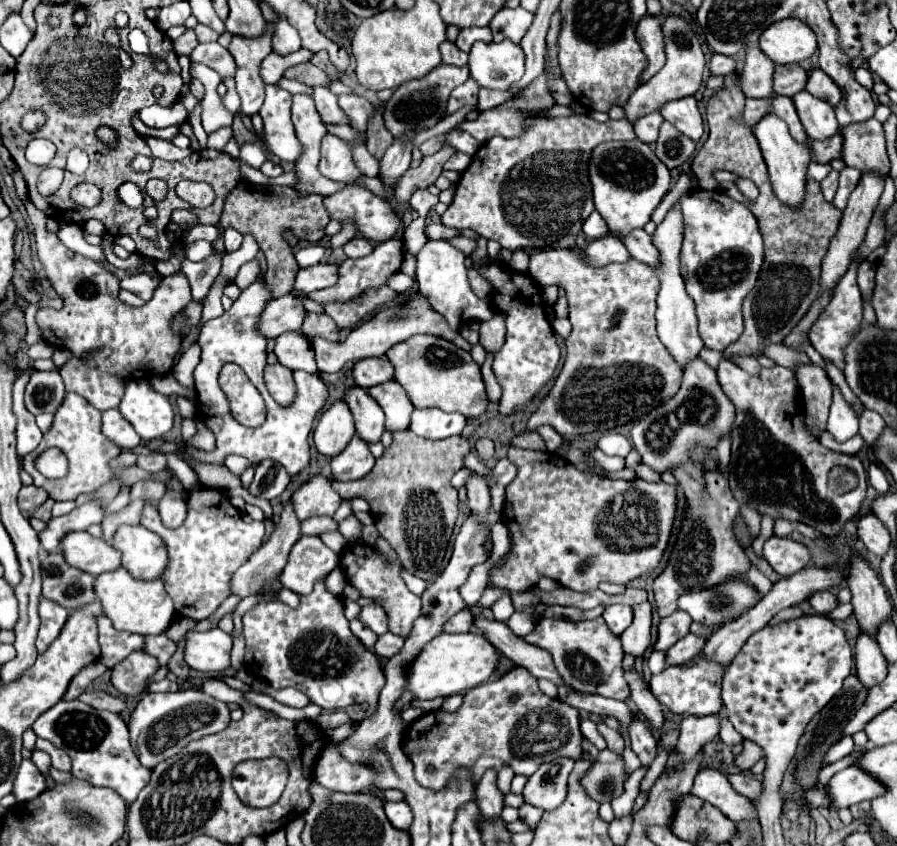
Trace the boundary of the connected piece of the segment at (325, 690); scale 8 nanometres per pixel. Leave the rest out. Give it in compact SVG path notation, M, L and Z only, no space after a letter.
M319 582L315 592L301 598L299 608L289 608L279 598L257 602L243 616L243 634L247 640L245 666L257 678L263 678L273 688L295 688L301 690L313 704L323 710L339 710L351 704L367 702L369 708L375 708L377 696L385 684L385 674L373 652L365 650L363 644L349 630L349 620L343 614L343 604L339 596L333 596L325 590L325 584Z

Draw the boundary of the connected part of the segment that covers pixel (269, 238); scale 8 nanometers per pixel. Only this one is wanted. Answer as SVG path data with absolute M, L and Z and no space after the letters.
M241 180L225 198L223 214L219 220L219 226L223 228L235 228L241 234L251 234L259 248L267 256L267 272L263 276L265 286L271 294L271 298L279 298L283 294L289 294L295 282L295 274L299 270L291 246L287 246L287 240L283 238L283 232L289 228L297 240L303 242L321 242L325 238L325 226L329 224L329 212L323 206L325 196L317 194L299 194L291 186L259 186L251 184L247 180Z

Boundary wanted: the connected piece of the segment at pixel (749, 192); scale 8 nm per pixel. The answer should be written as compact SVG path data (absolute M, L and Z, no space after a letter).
M738 178L737 182L735 182L735 186L739 188L739 192L745 196L745 200L755 200L757 198L757 194L759 194L759 190L755 188L755 184L751 184L751 180L743 180L743 178Z

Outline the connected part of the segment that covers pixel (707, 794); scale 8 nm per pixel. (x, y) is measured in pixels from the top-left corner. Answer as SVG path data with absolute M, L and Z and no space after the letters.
M703 768L697 772L691 794L719 808L733 822L757 818L751 800L739 796L727 782L727 776L715 768Z

